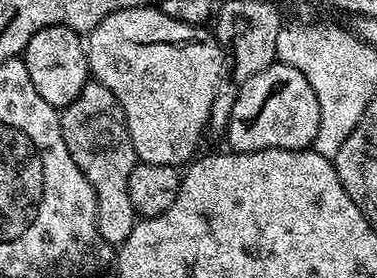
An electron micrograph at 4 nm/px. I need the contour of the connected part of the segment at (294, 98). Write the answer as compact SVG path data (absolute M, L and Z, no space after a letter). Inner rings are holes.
M276 63L265 67L265 71L257 71L253 79L239 88L225 140L236 153L252 153L262 149L309 149L317 139L320 119L317 95L309 79L305 79L297 67Z

